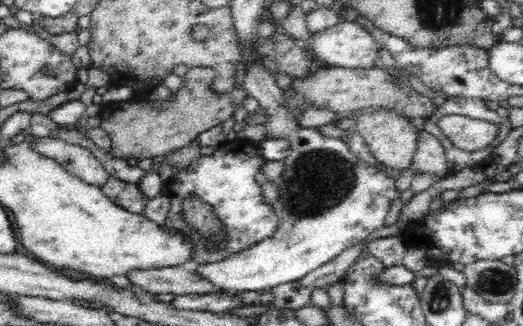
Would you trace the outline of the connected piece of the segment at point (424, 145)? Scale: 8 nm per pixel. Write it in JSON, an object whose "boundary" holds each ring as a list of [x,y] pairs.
{"boundary":[[[425,129],[418,130],[417,148],[410,169],[415,174],[430,173],[439,176],[442,180],[451,174],[447,161],[446,150],[441,141]]]}

